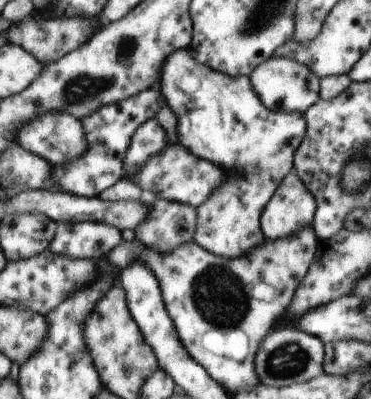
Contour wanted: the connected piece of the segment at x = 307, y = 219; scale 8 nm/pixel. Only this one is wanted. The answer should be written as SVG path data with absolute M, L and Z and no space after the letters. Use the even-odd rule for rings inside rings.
M290 171L276 193L268 201L262 213L262 233L267 239L282 239L293 235L294 231L313 225L313 217L317 208L314 195L304 187L296 175Z

